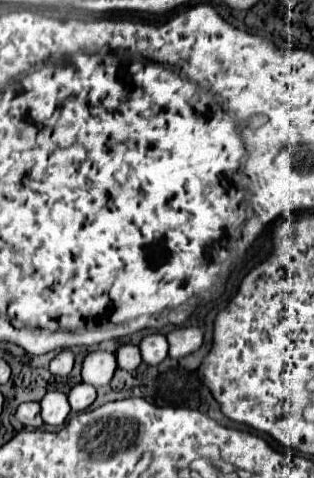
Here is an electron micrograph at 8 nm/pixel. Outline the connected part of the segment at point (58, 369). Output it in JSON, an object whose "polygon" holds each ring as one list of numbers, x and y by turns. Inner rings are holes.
{"polygon":[[71,351,59,353,49,365,49,371,59,377,67,377,71,373,71,369,73,369,73,353]]}

